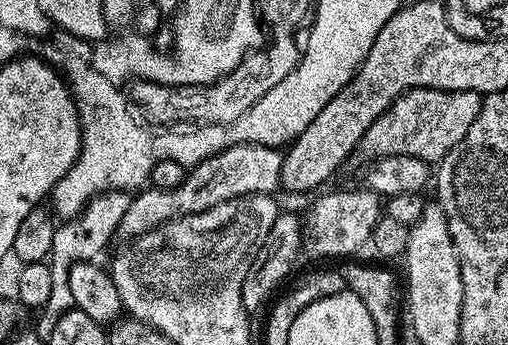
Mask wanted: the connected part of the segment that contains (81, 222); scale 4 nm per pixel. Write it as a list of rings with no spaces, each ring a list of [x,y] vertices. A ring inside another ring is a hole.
[[[110,189],[108,192],[98,193],[89,203],[72,218],[61,222],[54,230],[52,251],[48,258],[51,274],[51,294],[44,307],[49,322],[58,321],[60,315],[66,314],[74,308],[72,289],[68,280],[68,271],[76,262],[94,261],[107,247],[111,239],[117,236],[120,222],[130,206],[131,194],[125,190]]]

